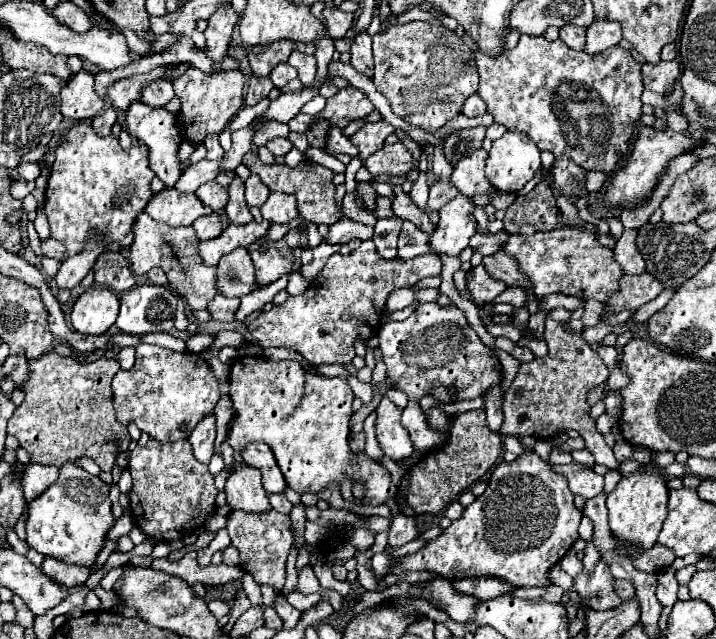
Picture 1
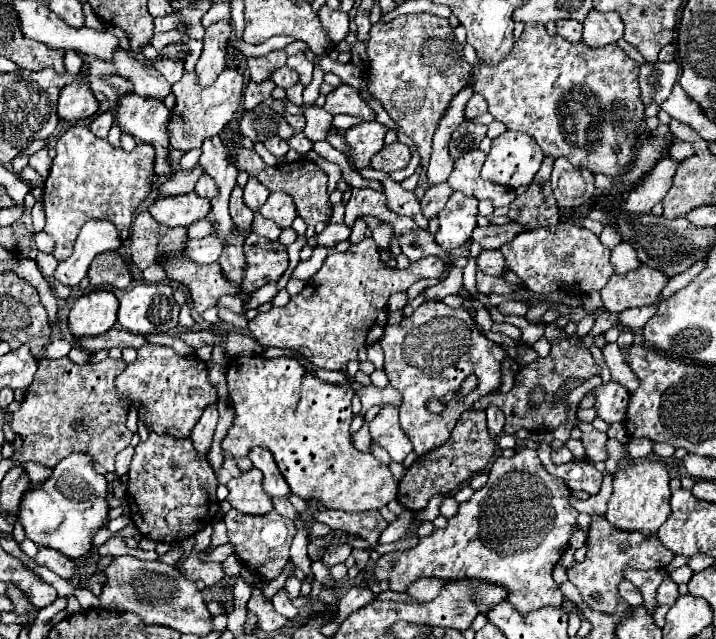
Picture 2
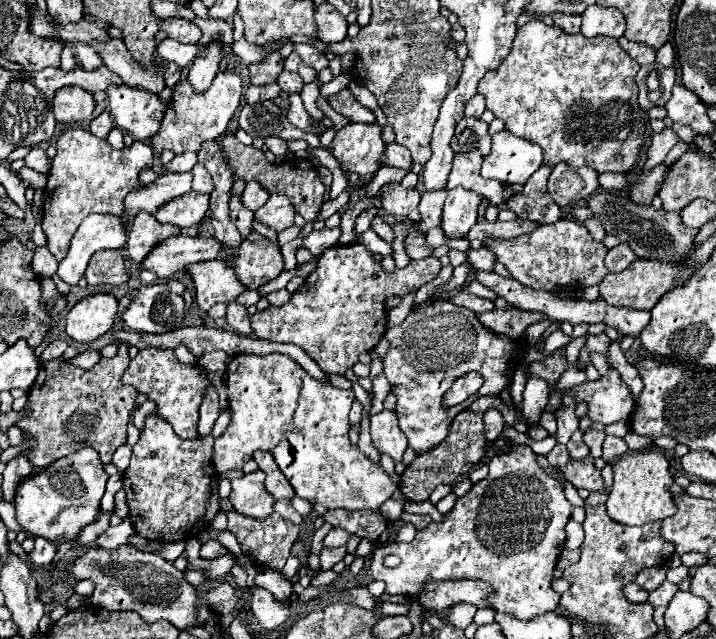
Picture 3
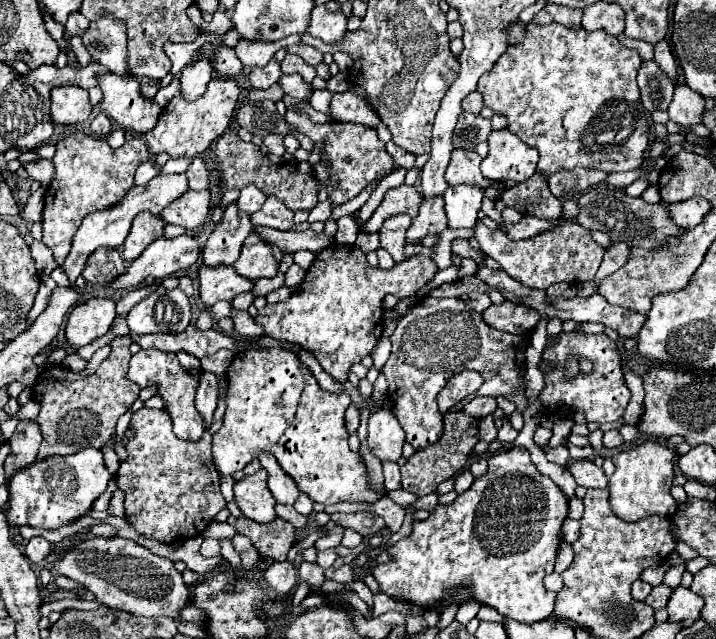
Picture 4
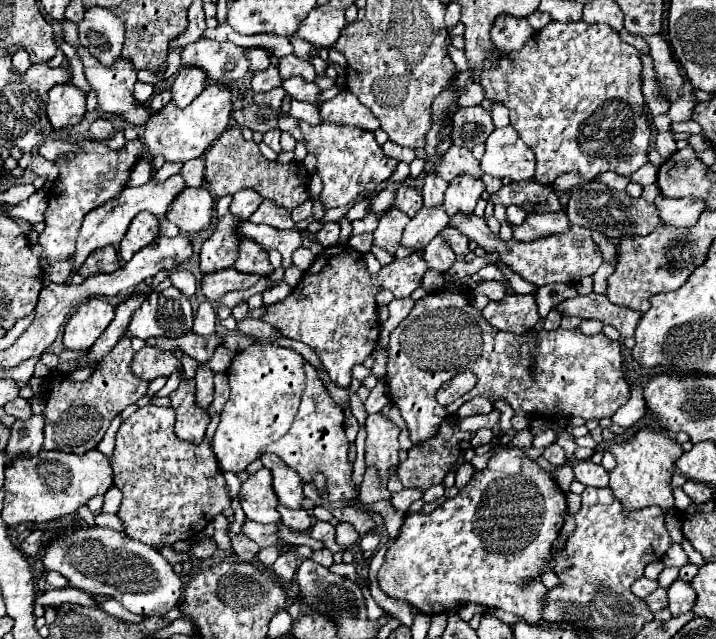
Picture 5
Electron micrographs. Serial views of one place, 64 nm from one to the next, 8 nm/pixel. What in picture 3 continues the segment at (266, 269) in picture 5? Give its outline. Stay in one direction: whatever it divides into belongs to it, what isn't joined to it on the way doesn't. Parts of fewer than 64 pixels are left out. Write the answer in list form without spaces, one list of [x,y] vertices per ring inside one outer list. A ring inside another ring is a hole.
[[[250,232],[250,236],[240,244],[234,270],[246,288],[256,290],[260,284],[276,278],[282,268],[280,246],[258,232]]]

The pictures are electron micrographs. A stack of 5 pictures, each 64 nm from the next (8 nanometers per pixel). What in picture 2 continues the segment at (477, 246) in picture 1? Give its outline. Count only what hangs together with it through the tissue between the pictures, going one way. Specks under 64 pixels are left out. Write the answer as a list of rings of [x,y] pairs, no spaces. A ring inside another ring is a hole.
[[[488,224],[484,228],[476,228],[476,232],[472,232],[472,240],[478,242],[482,248],[500,248],[502,244],[506,244],[508,240],[512,240],[516,236],[516,228],[520,224],[502,224],[502,226],[496,226],[496,224]]]

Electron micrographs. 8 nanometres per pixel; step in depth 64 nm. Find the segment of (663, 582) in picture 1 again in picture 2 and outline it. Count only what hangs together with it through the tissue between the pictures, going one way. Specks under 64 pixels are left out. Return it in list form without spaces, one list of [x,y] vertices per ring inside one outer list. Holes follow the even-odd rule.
[[[664,578],[658,592],[656,592],[656,602],[672,606],[676,602],[676,598],[678,598],[678,586],[670,578]]]

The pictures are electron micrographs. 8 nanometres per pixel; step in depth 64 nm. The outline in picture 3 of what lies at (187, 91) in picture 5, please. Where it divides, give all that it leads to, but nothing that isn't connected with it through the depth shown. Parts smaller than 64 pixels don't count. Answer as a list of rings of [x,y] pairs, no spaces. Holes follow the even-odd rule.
[[[210,44],[208,48],[204,48],[194,58],[194,62],[192,62],[190,70],[188,70],[186,80],[192,86],[192,90],[198,92],[198,94],[204,92],[212,84],[212,80],[214,80],[214,76],[218,72],[218,66],[220,66],[220,46]]]

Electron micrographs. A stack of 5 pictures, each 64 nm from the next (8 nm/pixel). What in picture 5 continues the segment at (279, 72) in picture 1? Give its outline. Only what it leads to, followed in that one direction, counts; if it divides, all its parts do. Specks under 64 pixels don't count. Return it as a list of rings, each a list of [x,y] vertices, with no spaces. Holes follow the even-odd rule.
[[[294,76],[294,78],[288,78],[282,82],[282,88],[294,98],[294,100],[304,100],[304,102],[310,102],[314,106],[318,106],[320,102],[320,88],[314,84],[314,82],[304,82],[300,80],[300,76]]]

